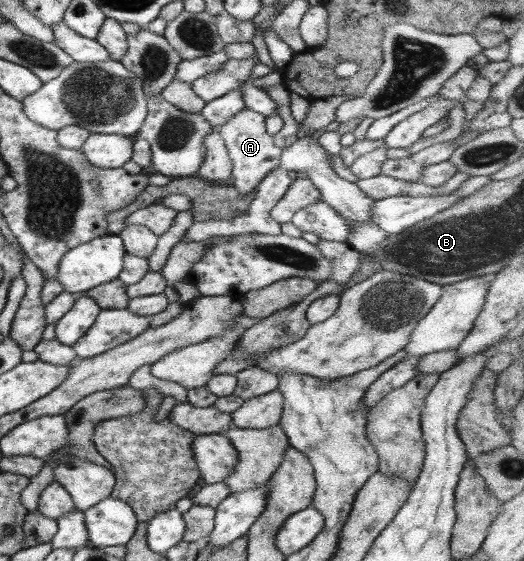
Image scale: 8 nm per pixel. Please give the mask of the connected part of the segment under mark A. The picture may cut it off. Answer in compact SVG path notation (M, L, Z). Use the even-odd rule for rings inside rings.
M245 108L229 118L217 131L221 134L232 161L232 182L236 190L242 195L252 194L259 182L280 164L283 153L283 149L274 144L273 136L266 133L265 116L254 112L254 109Z

